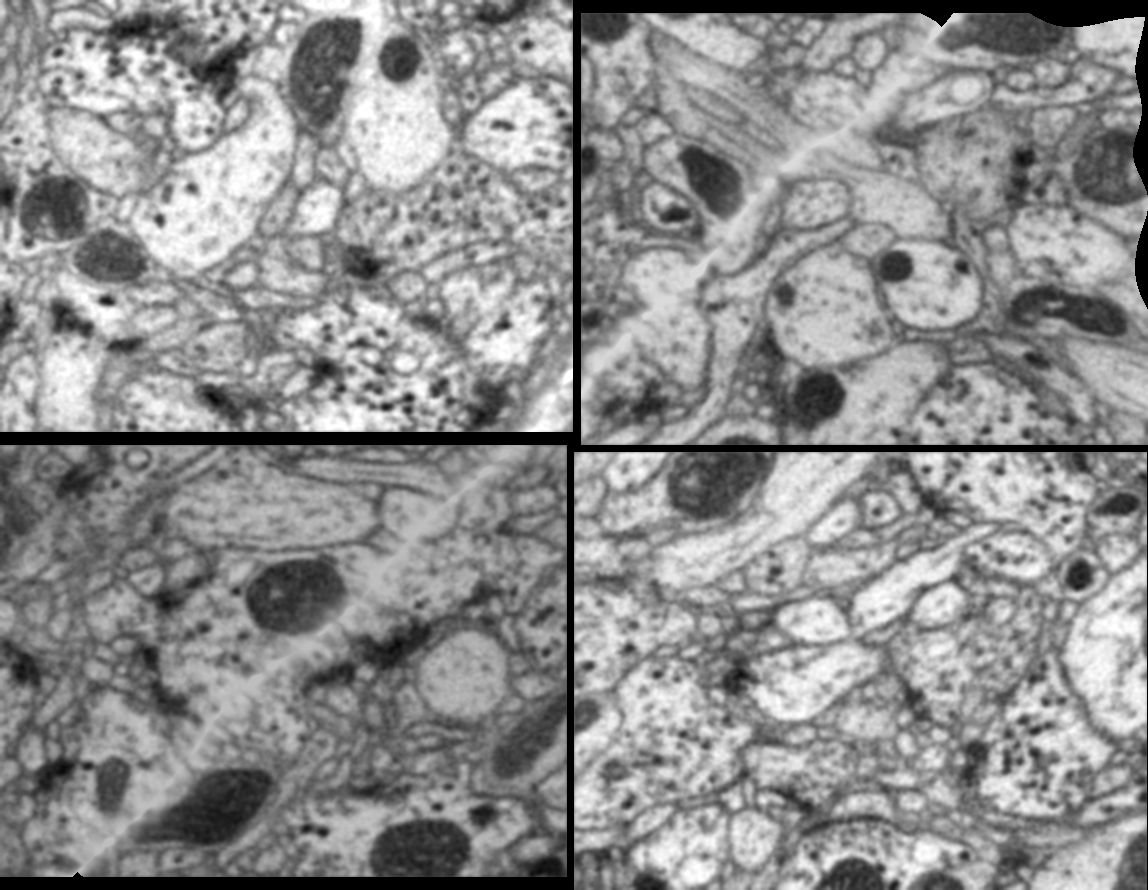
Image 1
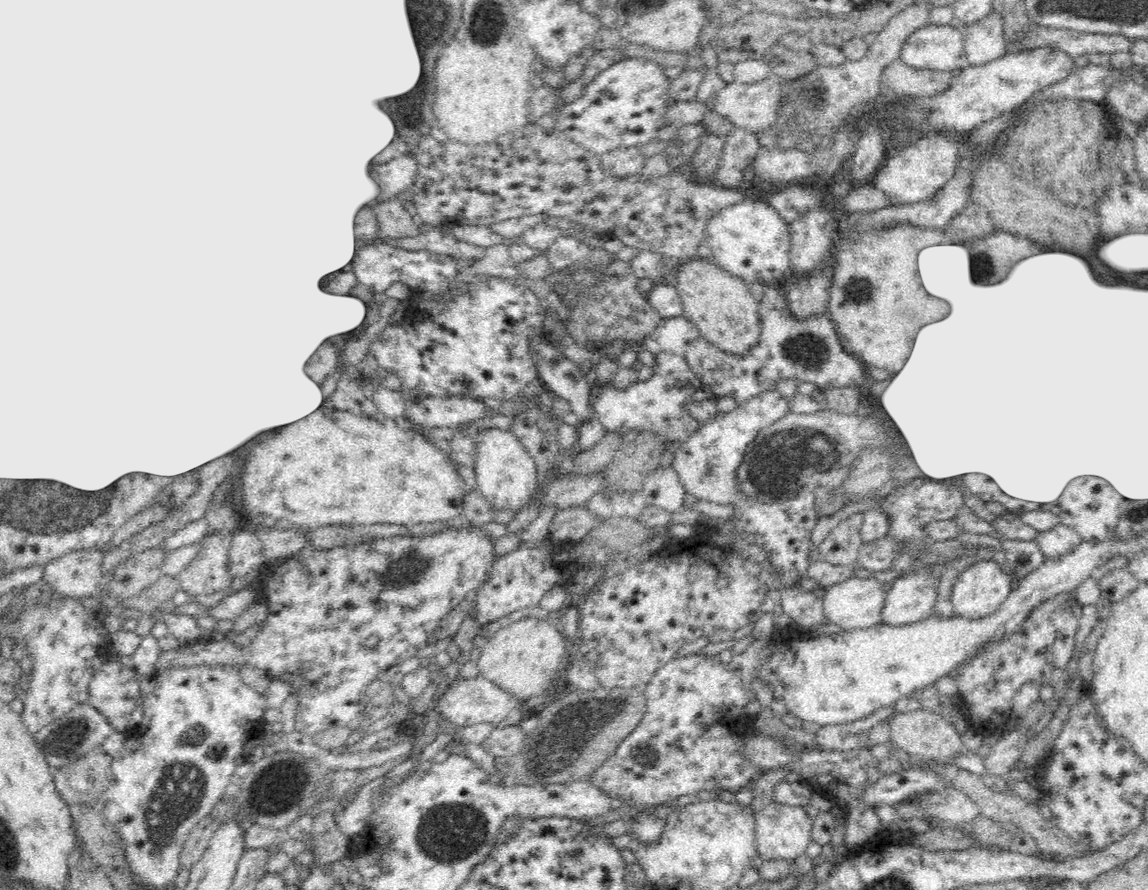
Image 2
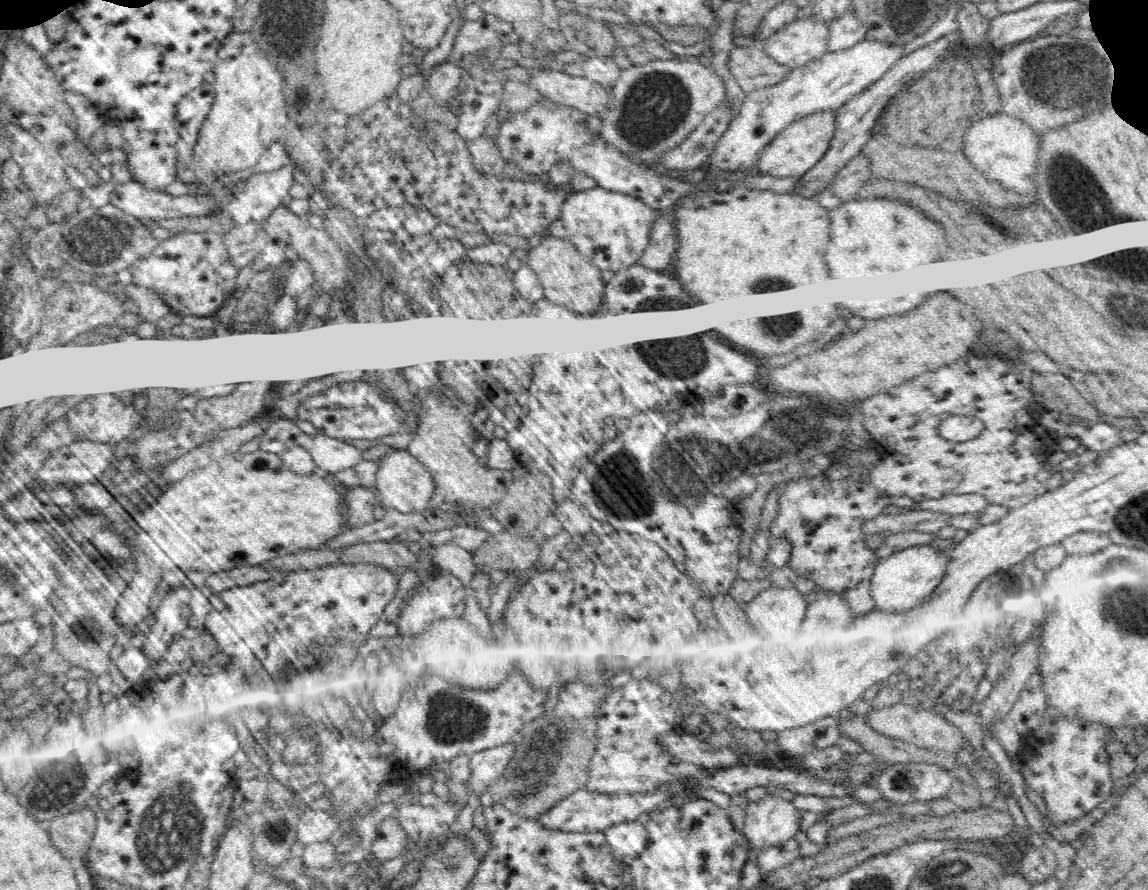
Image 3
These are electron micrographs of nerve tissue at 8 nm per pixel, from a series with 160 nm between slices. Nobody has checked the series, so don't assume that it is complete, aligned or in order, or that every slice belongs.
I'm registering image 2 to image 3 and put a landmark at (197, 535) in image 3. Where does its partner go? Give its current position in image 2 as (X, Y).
(273, 485)

